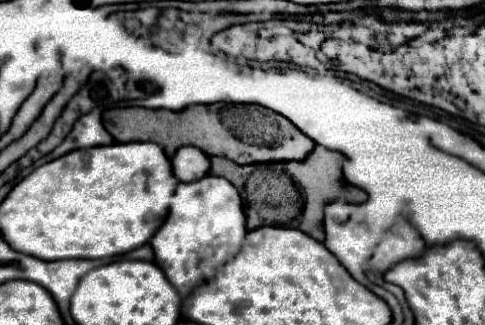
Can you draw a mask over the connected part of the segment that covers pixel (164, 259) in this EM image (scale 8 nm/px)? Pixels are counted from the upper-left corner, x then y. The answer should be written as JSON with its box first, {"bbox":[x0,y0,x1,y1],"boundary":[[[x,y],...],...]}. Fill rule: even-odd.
{"bbox":[149,175,245,297],"boundary":[[[205,175],[197,181],[177,185],[169,215],[149,243],[155,251],[155,263],[179,295],[187,297],[197,283],[213,275],[213,271],[239,249],[245,233],[245,213],[237,189],[223,177]]]}

